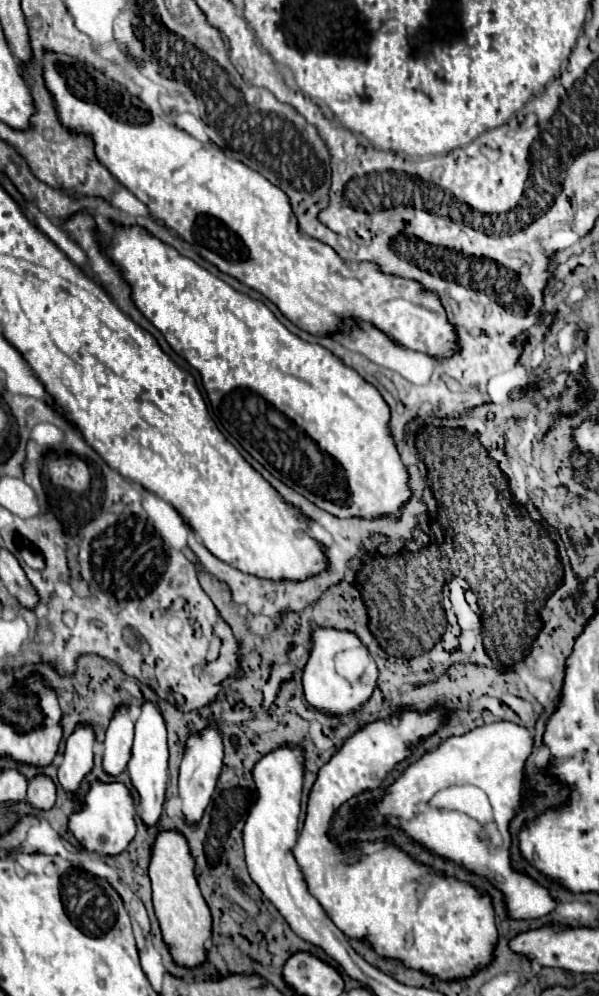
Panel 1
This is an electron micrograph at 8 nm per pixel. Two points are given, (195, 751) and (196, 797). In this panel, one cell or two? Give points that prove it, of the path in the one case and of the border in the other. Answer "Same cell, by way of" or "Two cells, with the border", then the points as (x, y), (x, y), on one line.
Same cell, by way of (202, 770), (193, 791)

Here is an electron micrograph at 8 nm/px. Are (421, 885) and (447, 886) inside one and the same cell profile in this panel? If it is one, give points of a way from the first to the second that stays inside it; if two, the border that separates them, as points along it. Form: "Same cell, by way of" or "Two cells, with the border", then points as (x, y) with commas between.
Same cell, by way of (434, 882)

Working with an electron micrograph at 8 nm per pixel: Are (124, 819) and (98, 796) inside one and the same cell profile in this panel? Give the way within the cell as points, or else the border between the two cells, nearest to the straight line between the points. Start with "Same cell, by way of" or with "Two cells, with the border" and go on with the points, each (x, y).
Same cell, by way of (121, 824)

